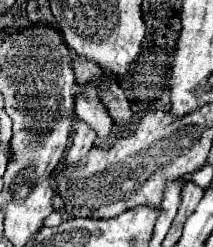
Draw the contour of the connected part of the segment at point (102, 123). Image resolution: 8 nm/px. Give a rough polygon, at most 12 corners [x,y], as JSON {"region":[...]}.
{"region":[[82,85],[88,97],[76,99],[76,113],[96,129],[98,141],[112,137],[114,121],[96,87]]}

